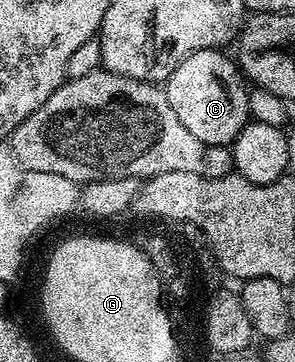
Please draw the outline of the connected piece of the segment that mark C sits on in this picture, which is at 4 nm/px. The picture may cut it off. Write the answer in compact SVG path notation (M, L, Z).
M222 49L202 50L185 56L179 61L174 72L167 77L165 93L169 100L169 108L173 108L173 112L177 112L177 120L181 120L181 124L185 124L185 128L189 128L189 132L193 132L193 136L197 136L197 140L201 140L205 144L231 146L235 137L249 121L247 112L249 86L238 65L232 59L230 62L223 53Z

